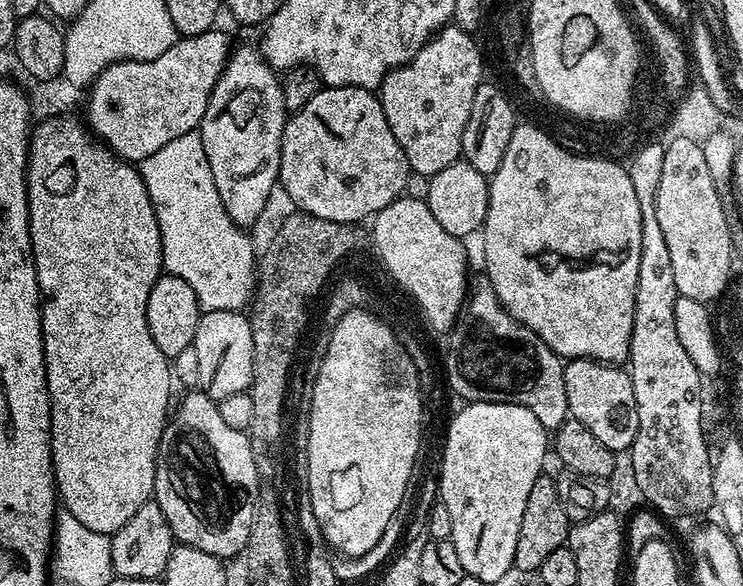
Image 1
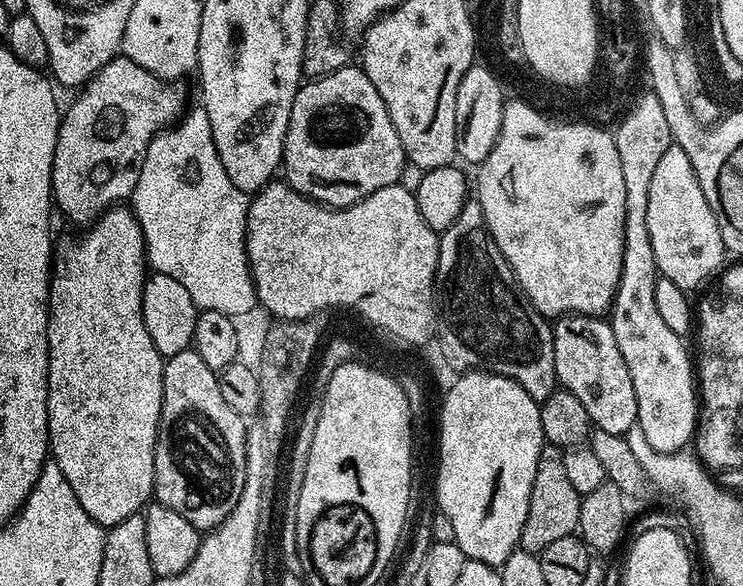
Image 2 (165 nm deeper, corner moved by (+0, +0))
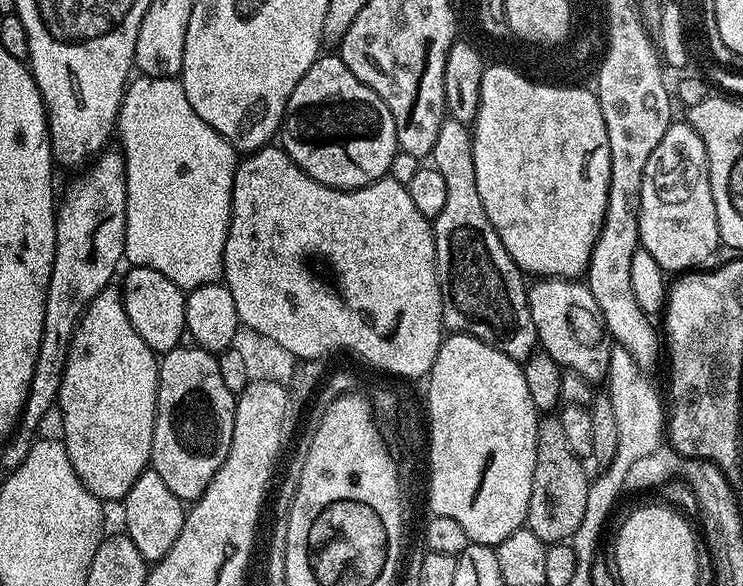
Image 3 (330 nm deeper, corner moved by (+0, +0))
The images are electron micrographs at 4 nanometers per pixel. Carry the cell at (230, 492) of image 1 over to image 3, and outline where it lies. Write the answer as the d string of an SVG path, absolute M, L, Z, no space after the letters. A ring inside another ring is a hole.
M199 346L184 347L174 347L158 360L160 373L150 468L174 490L179 500L195 502L230 454L237 393L226 386L213 353Z

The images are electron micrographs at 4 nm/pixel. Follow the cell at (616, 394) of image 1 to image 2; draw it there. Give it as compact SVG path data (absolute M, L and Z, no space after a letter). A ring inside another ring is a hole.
M569 314L555 321L552 337L554 338L554 370L559 387L565 392L574 394L574 398L582 402L586 414L592 419L592 428L606 430L606 434L627 437L629 430L637 425L638 398L634 398L634 382L630 382L630 370L626 370L622 350L618 350L618 342L614 342L611 323L598 316Z

